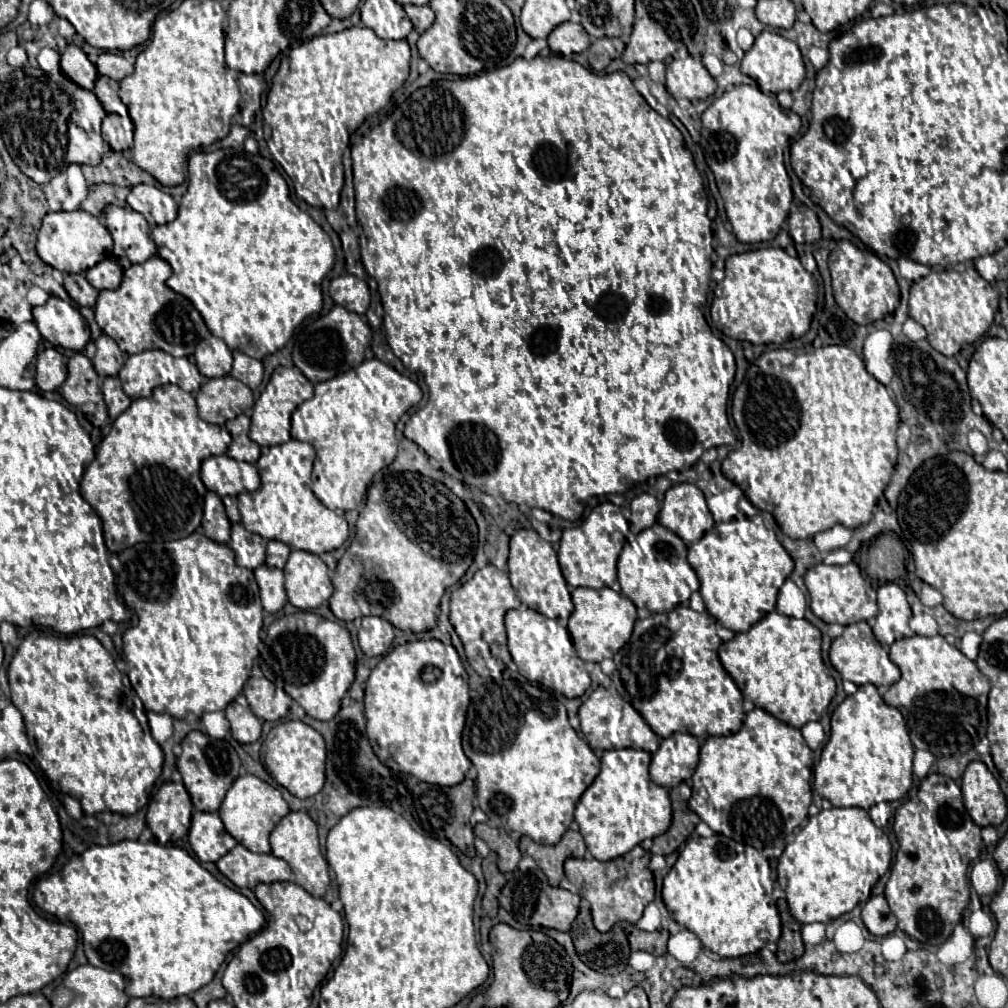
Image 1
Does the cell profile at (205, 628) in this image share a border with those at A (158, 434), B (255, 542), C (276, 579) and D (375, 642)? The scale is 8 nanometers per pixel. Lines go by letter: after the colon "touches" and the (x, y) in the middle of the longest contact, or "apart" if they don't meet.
A: touches (158, 541)
B: touches (236, 561)
C: touches (258, 591)
D: apart

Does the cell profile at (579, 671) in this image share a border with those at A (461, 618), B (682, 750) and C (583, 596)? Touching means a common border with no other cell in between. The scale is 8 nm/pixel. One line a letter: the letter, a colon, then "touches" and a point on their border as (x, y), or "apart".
A: touches (506, 635)
B: apart
C: touches (575, 650)

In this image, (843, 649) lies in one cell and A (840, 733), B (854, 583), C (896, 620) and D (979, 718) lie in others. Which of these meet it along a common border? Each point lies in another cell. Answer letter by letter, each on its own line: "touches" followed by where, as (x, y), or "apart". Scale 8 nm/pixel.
A: touches (868, 682)
B: touches (857, 622)
C: touches (876, 637)
D: touches (896, 666)

